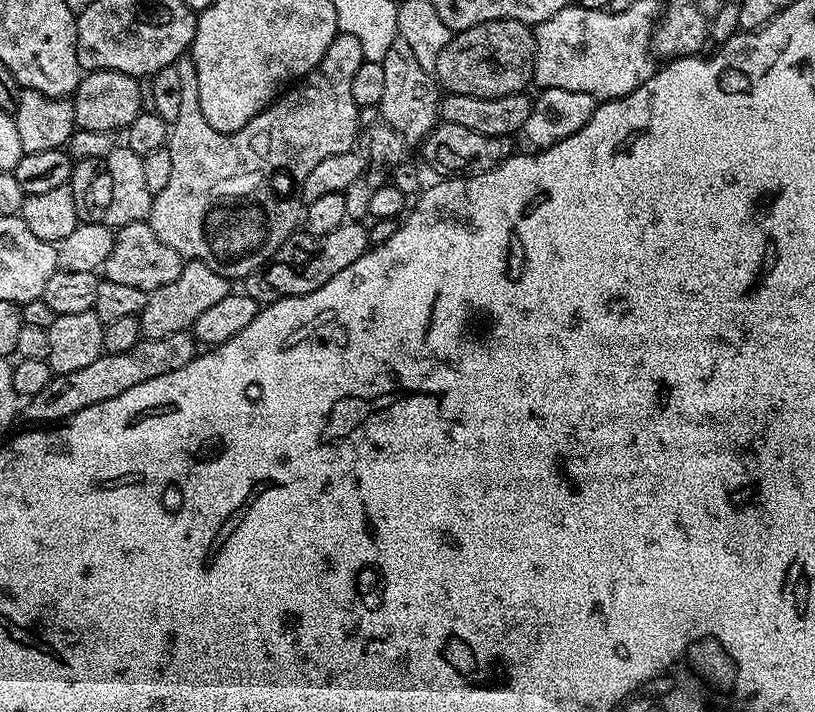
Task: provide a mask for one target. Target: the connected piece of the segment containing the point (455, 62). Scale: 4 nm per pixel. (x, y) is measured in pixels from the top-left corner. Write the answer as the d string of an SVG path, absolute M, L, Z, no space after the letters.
M487 20L478 26L470 26L465 32L457 32L453 35L452 41L446 46L446 50L442 50L442 54L438 54L438 66L436 67L434 76L438 81L439 87L445 93L453 92L454 94L470 94L471 96L505 96L506 94L514 94L515 92L524 92L527 84L533 83L532 75L534 74L534 54L536 53L536 33L531 27L517 20Z

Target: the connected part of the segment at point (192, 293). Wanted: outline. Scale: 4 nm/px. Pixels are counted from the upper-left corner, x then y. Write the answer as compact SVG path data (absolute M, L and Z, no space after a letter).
M197 260L185 263L182 274L174 278L174 282L148 293L146 306L139 314L140 335L145 340L150 338L170 338L170 334L178 334L191 329L194 322L209 306L214 306L230 291L230 281L222 274L214 274L210 266Z

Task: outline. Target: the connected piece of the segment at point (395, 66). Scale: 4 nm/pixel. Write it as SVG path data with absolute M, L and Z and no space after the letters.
M399 38L392 43L390 50L386 50L386 58L380 61L380 65L386 77L386 86L382 93L382 102L378 106L379 119L389 124L403 138L405 145L419 145L432 133L440 120L441 89L433 73L422 70L410 45Z

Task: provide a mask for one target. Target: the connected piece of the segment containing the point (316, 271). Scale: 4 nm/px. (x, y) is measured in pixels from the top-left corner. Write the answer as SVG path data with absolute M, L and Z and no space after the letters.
M345 222L338 226L338 230L321 236L311 236L309 232L301 231L289 236L287 242L272 255L267 264L244 277L242 291L261 306L282 298L310 294L326 286L326 282L334 278L334 274L358 262L358 258L362 258L362 254L369 247L368 228L360 222Z

